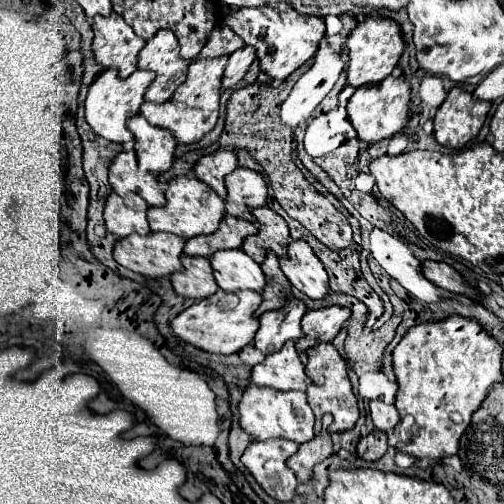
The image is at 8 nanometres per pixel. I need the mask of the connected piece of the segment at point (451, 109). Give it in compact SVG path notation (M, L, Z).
M456 86L434 116L434 138L450 148L464 148L482 128L490 112L490 102L474 98Z

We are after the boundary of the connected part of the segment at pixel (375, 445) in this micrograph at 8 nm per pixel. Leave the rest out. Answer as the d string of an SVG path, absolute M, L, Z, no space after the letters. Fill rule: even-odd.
M374 430L368 436L360 438L358 456L364 460L378 460L386 454L386 450L388 450L388 442L386 442L386 432L382 430Z

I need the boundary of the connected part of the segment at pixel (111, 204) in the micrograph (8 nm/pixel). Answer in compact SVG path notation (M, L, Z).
M110 194L104 208L106 230L110 230L116 238L124 238L132 232L148 234L150 228L146 222L146 212L148 212L148 204L138 194L126 198L118 194Z

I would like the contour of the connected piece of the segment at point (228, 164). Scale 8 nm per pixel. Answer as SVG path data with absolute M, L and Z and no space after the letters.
M218 150L214 154L208 154L200 158L194 166L194 176L208 184L220 198L226 198L226 186L224 176L238 168L236 154L232 150Z

